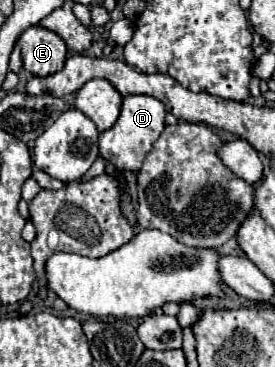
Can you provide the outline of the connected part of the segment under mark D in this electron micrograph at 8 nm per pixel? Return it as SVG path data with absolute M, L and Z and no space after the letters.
M142 94L124 96L120 118L110 130L102 132L98 138L100 156L104 160L110 160L122 172L138 172L146 154L152 150L152 144L158 140L160 132L164 130L164 116L166 116L166 110L160 100L152 96L142 96Z

